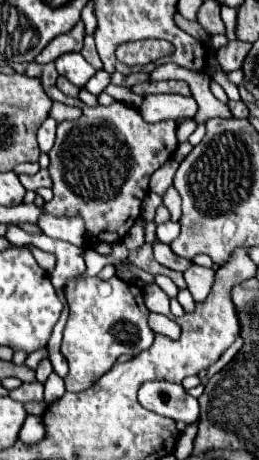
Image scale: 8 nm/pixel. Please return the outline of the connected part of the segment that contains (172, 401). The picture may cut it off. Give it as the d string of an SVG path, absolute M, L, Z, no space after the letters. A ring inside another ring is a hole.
M147 381L137 391L139 403L163 417L171 417L175 421L193 423L199 417L199 403L187 391L183 385L167 383L167 381Z

